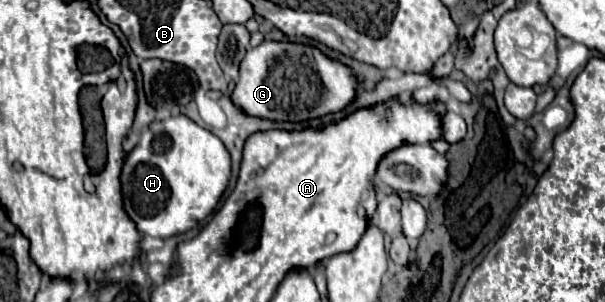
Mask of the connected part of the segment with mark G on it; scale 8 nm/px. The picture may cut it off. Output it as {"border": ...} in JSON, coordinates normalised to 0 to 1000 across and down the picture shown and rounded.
{"border":[[[435,136],[428,156],[412,162],[405,195],[398,202],[395,268],[385,301],[385,341],[392,341],[392,354],[398,354],[402,368],[412,368],[412,381],[438,387],[448,401],[507,401],[574,354],[583,334],[587,308],[590,268],[580,248],[580,235],[570,215],[540,195],[527,162],[478,136],[471,142]]]}

